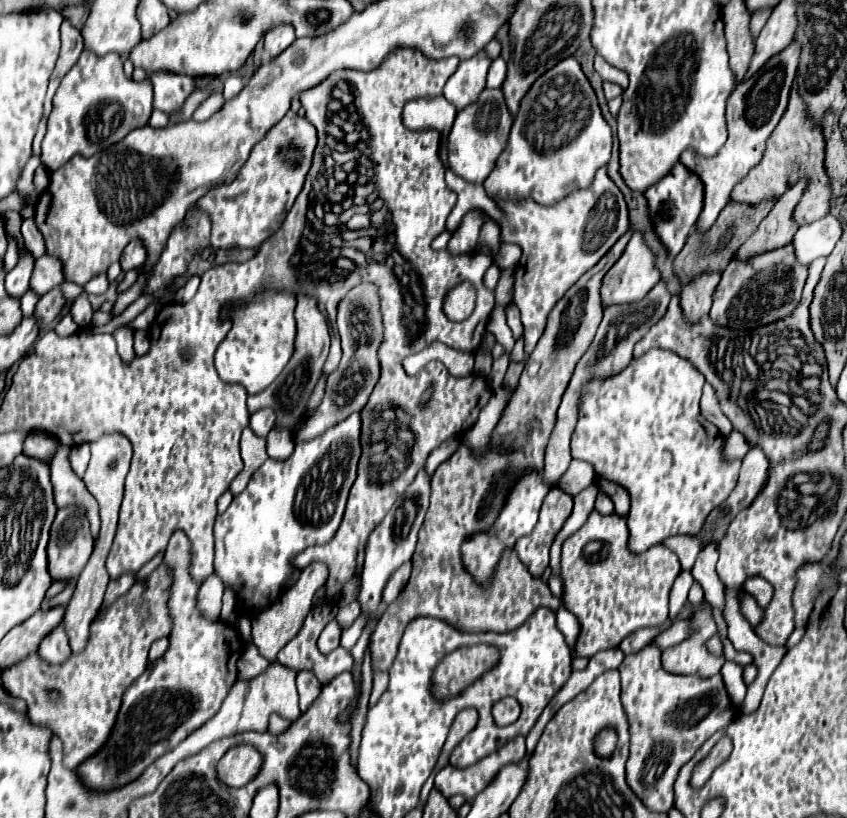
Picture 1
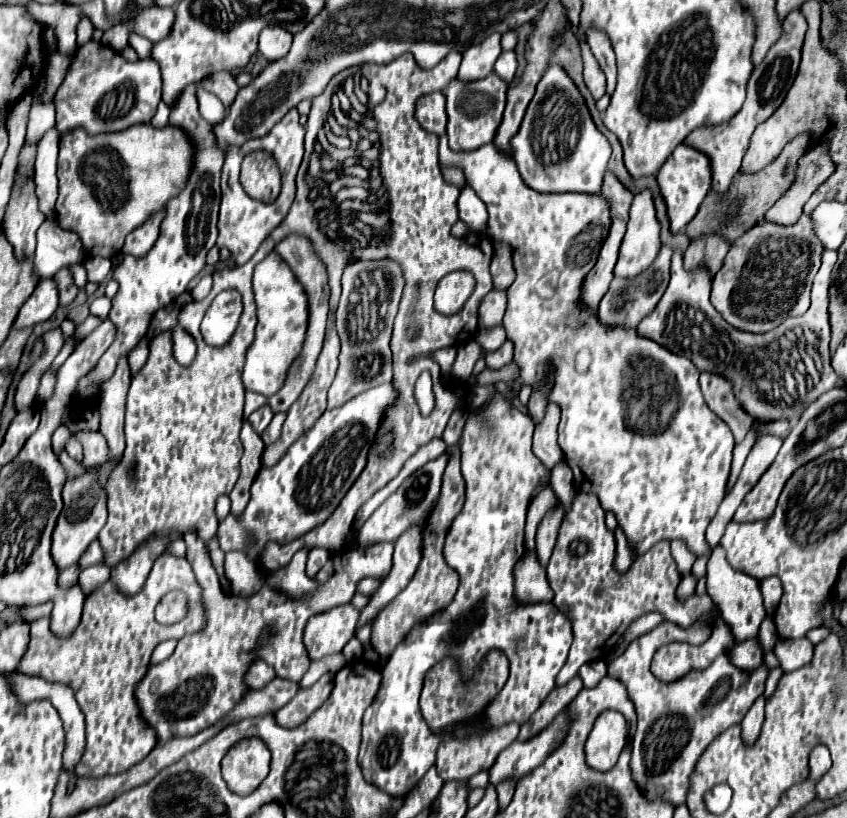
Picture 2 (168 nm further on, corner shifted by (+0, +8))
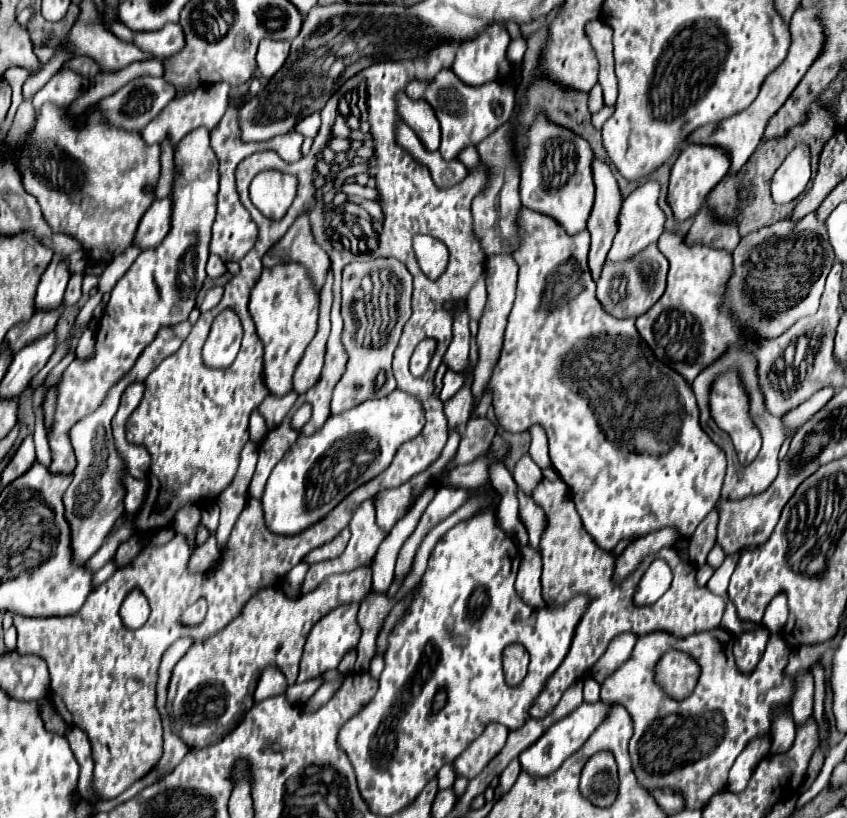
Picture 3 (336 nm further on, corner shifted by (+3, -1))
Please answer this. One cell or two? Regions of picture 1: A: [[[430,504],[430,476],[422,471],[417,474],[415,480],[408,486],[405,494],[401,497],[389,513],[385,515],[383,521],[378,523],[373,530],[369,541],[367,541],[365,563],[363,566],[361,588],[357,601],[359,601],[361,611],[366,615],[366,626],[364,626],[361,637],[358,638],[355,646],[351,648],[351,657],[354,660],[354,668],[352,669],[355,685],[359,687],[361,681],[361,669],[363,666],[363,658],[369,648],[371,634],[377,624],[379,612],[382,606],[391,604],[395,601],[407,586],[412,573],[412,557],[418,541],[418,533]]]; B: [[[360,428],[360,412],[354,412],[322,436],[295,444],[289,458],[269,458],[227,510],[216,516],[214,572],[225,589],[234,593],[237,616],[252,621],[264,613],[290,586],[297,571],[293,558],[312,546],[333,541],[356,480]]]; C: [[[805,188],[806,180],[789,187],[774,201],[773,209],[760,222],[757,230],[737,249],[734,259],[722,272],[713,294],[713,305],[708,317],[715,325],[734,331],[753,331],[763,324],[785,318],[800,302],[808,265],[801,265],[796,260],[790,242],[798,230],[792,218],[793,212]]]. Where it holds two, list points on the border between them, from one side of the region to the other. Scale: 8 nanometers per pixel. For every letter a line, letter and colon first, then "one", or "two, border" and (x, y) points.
A: two, border (411, 561), (405, 561), (386, 582), (381, 594), (382, 605)
B: one
C: two, border (789, 244), (765, 253), (759, 253), (749, 259), (734, 259)

